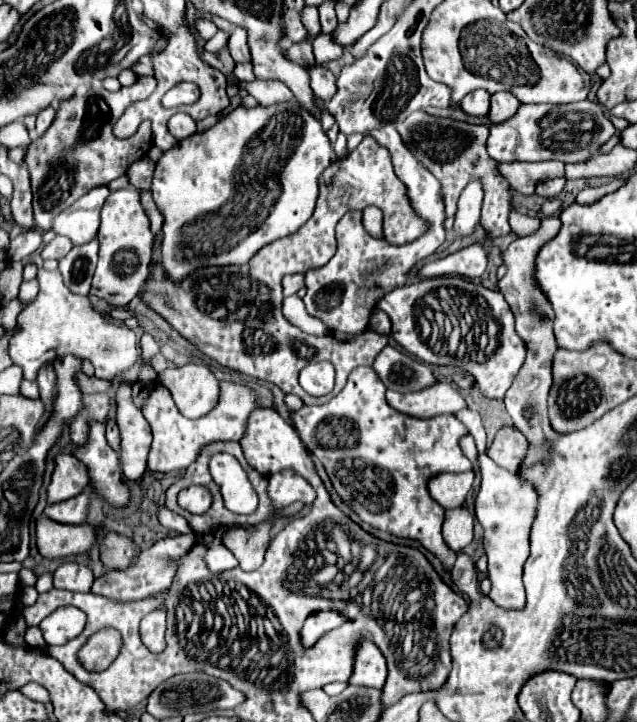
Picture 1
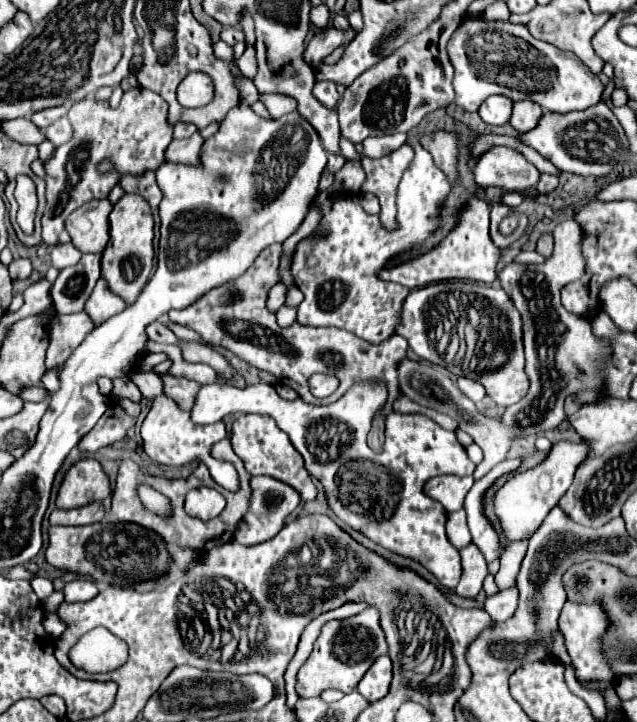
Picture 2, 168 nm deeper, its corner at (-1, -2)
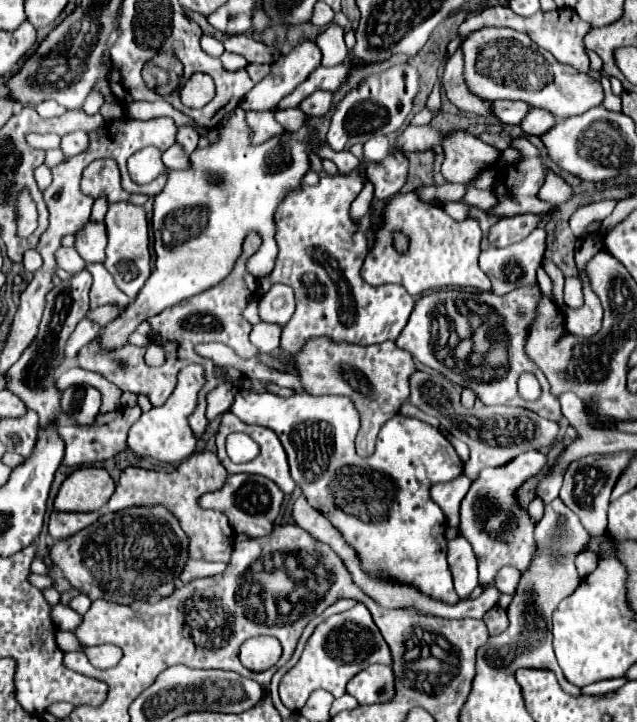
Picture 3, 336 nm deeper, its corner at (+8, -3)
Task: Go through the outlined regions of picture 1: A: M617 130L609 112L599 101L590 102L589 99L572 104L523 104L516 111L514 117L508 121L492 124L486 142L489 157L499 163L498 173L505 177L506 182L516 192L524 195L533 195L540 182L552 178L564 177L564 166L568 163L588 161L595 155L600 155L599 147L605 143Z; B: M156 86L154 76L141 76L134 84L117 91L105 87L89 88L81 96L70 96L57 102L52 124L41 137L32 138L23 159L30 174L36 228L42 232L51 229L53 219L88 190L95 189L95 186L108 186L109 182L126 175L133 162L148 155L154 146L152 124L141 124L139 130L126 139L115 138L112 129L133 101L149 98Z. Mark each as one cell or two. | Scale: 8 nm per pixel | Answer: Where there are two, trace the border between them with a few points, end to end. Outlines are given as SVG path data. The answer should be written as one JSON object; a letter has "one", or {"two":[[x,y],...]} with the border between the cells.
{"A":{"two":[[499,163],[557,159],[565,164]]},"B":"one"}

